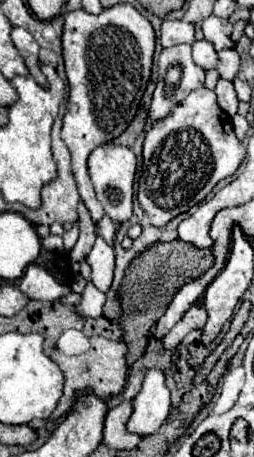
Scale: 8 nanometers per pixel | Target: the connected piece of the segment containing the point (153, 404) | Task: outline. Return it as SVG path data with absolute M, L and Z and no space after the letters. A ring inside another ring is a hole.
M148 370L138 396L132 400L134 412L128 420L128 430L138 436L158 432L170 414L170 390L162 370Z

